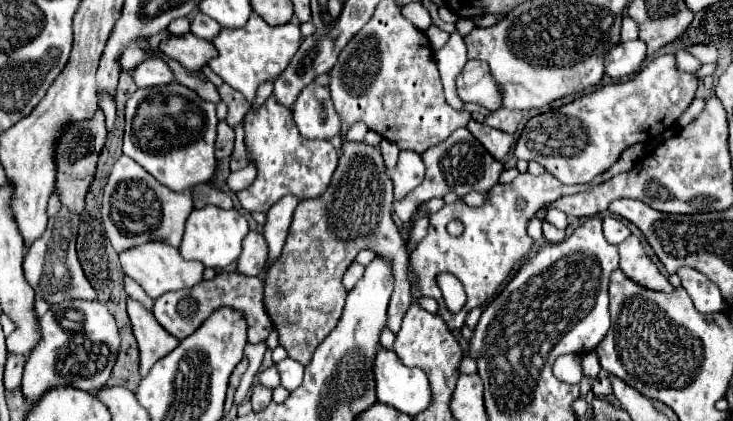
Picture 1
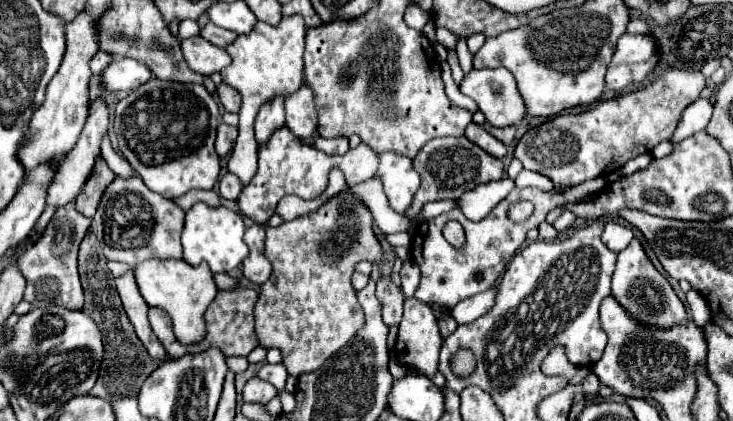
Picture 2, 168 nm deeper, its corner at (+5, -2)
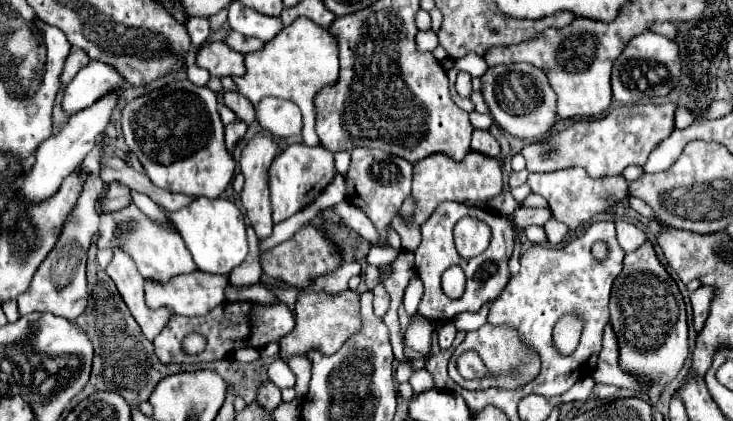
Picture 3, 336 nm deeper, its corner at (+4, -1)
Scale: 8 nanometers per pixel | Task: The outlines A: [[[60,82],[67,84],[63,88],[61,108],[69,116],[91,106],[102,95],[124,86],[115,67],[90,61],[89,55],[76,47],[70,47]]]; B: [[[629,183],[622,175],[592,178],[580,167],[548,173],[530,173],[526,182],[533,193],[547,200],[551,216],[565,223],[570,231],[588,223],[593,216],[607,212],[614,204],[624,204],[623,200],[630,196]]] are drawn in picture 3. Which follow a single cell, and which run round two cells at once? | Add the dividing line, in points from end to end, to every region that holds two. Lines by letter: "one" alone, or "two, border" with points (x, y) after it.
A: two, border (89, 60), (78, 72), (67, 84)
B: one

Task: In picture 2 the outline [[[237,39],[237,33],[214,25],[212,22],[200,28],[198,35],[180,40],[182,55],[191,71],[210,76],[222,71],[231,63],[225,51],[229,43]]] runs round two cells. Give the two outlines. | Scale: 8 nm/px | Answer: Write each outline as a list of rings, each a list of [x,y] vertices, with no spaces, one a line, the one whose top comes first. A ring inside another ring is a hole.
[[[208,22],[206,26],[201,27],[199,35],[209,43],[212,43],[212,45],[220,48],[226,48],[229,46],[229,43],[233,43],[237,39],[237,33],[218,27],[212,22]]]
[[[199,34],[181,39],[180,47],[186,65],[190,67],[191,71],[202,76],[220,72],[231,63],[230,55],[225,48],[212,45]]]

